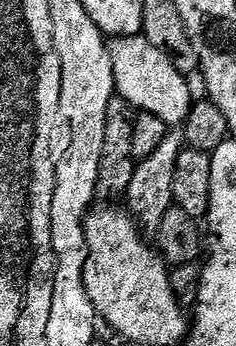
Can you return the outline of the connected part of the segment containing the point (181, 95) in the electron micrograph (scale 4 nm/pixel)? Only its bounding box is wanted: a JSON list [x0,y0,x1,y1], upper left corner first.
[109,36,195,128]

